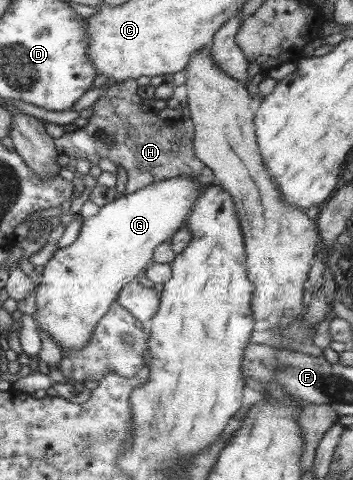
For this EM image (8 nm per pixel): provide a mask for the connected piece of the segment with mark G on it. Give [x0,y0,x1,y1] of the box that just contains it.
[33,175,205,351]

